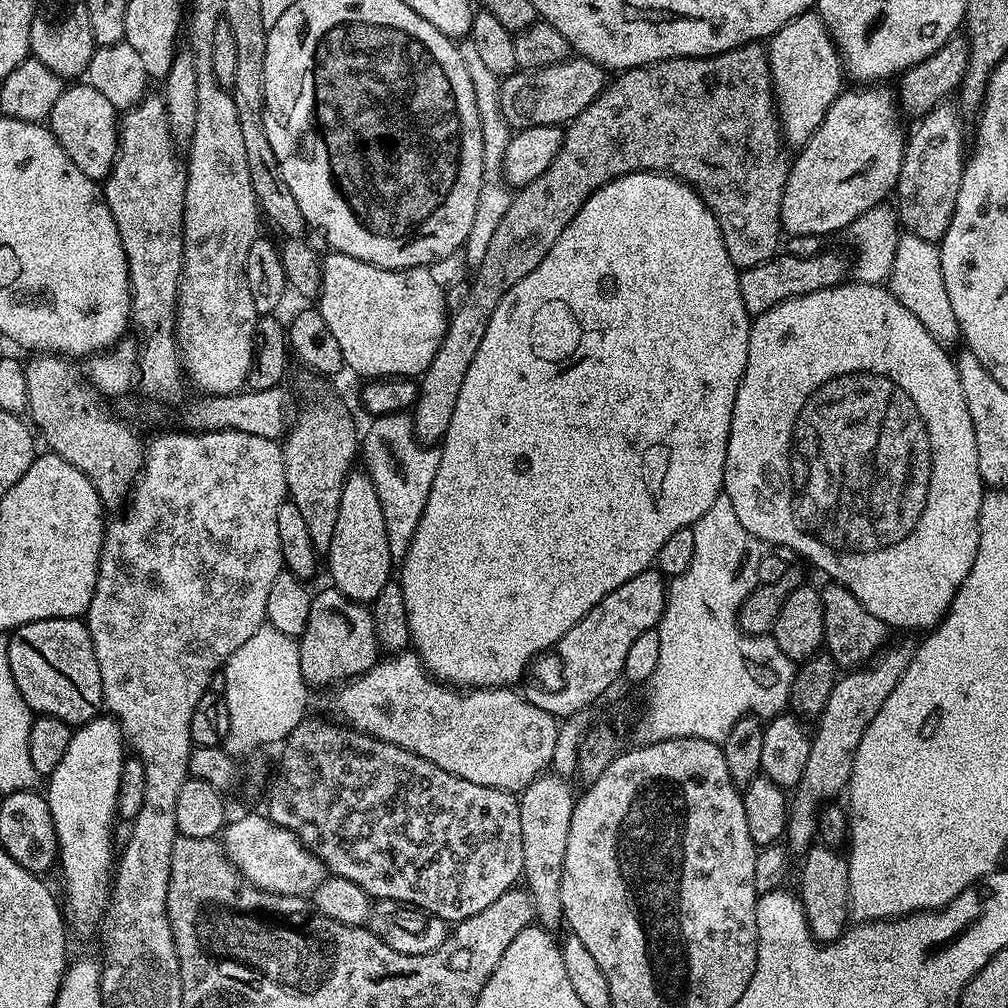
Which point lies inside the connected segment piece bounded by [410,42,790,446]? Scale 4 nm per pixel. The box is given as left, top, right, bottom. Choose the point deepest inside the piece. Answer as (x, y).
(712, 121)

